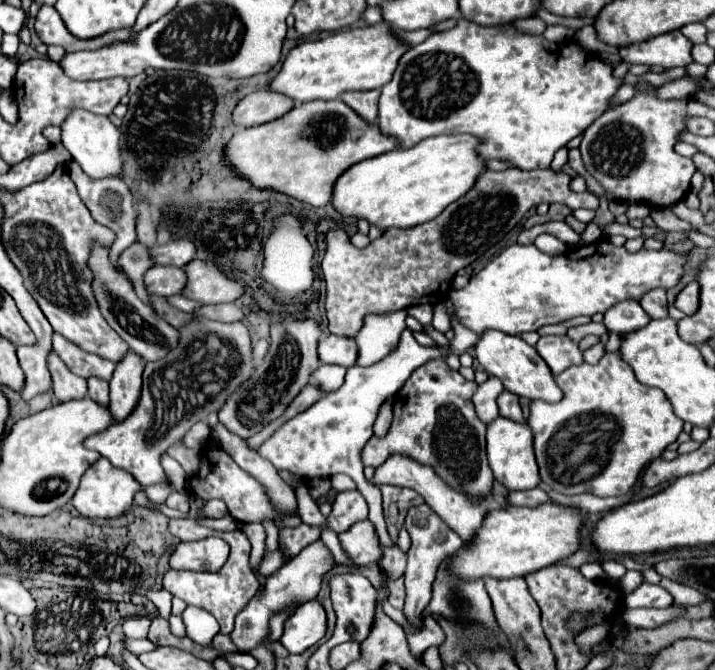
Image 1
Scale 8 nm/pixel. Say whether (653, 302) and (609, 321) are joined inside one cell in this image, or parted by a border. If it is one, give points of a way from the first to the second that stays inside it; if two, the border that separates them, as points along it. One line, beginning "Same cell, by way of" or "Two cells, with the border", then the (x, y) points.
Two cells, with the border (639, 302), (639, 304), (641, 304), (641, 308), (643, 308), (643, 310), (652, 319)

